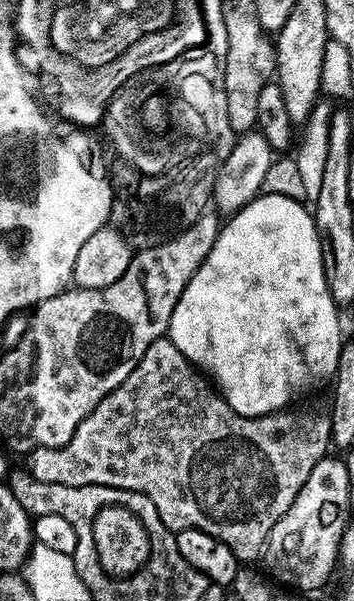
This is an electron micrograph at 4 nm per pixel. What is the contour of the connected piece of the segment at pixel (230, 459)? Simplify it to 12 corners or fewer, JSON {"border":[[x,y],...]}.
{"border":[[169,339],[33,449],[40,483],[152,499],[239,563],[332,445],[245,417]]}

